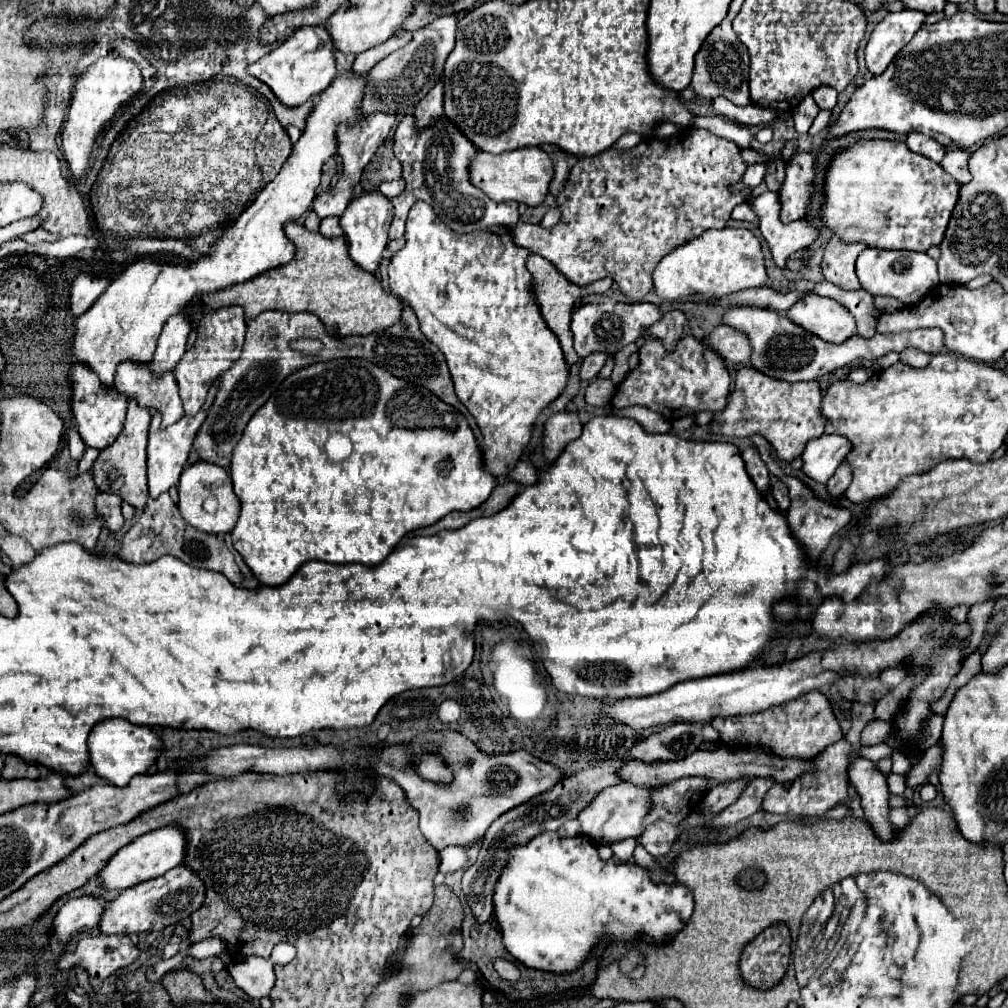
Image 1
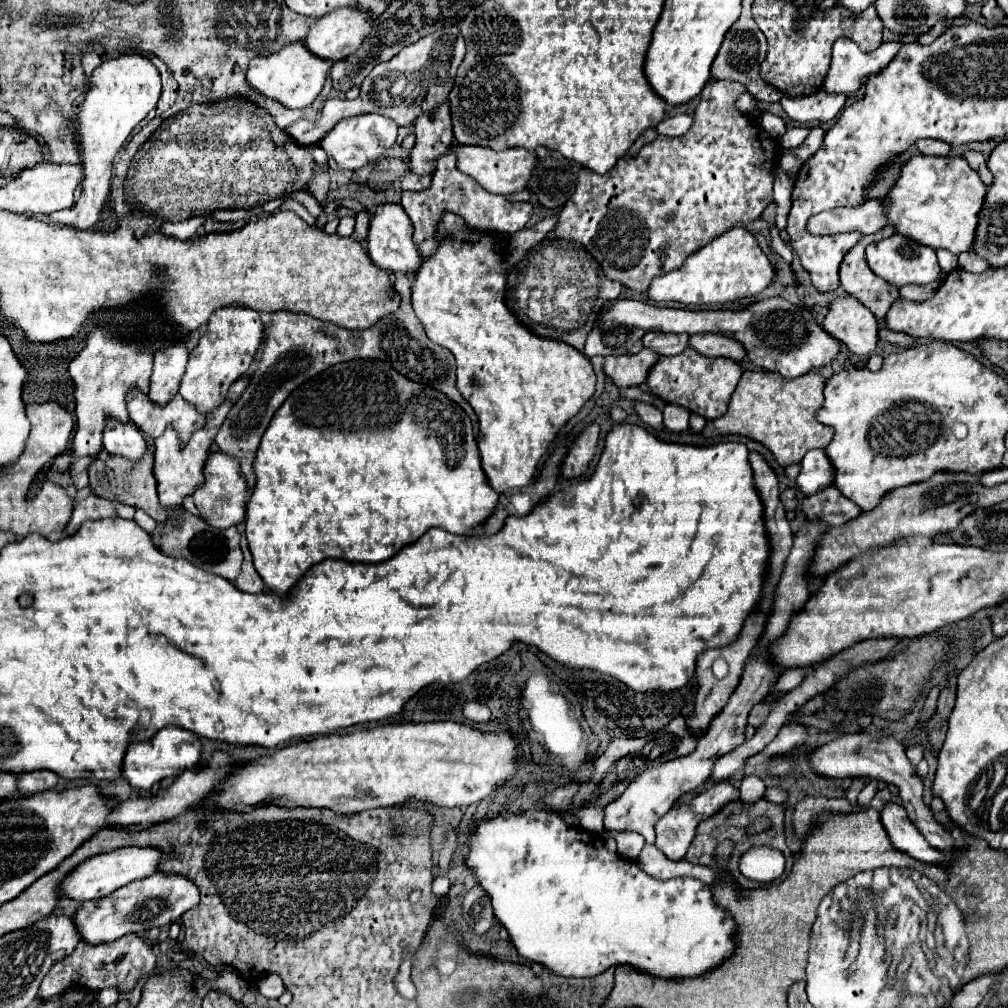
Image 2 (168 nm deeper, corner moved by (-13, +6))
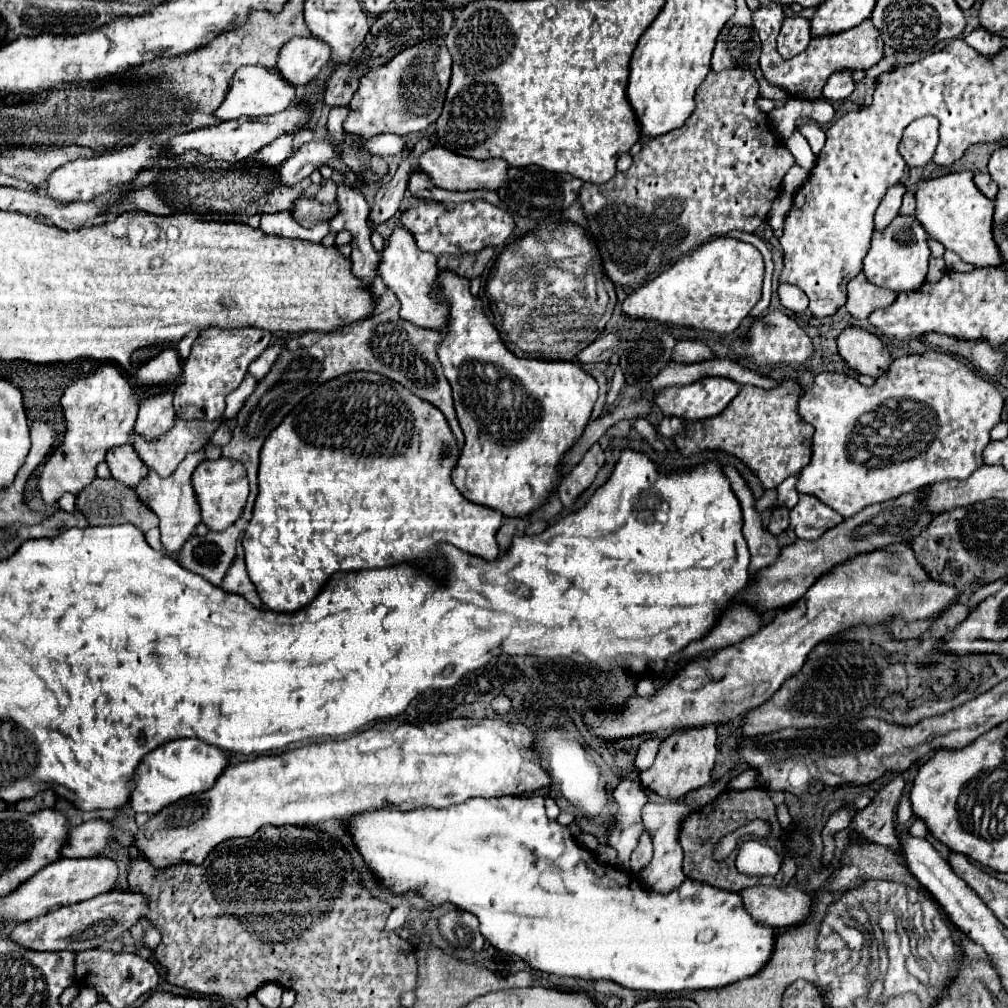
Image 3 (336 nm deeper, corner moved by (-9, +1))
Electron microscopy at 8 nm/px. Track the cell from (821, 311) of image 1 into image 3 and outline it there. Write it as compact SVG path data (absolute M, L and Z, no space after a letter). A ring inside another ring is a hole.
M848 327L838 337L838 353L858 373L880 377L888 365L890 365L890 351L878 339L874 333L860 329L860 327Z

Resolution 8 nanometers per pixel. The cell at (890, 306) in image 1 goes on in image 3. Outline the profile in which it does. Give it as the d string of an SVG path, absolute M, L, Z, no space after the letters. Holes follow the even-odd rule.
M932 257L932 259L930 259L930 271L928 271L926 279L924 279L924 287L926 287L926 285L934 285L934 283L938 283L938 279L944 275L944 269L946 269L944 259L936 259L936 257Z

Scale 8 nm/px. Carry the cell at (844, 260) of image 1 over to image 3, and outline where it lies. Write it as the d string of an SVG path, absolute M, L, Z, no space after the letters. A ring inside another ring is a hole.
M858 273L856 277L852 277L852 281L848 281L846 293L848 293L846 309L856 319L866 319L874 309L890 307L896 301L894 291L872 285L864 277L864 273Z

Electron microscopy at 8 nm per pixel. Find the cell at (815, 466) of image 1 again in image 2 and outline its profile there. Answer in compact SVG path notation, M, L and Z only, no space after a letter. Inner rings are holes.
M824 450L806 452L800 466L796 486L804 496L812 496L834 482L834 468L830 468L830 460L826 460Z

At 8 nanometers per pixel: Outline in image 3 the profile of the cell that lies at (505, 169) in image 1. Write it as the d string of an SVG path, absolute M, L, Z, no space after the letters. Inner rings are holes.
M432 147L420 157L420 171L428 173L438 187L450 191L498 191L508 177L508 165L500 157L488 161L474 161L470 157L450 153L442 147Z

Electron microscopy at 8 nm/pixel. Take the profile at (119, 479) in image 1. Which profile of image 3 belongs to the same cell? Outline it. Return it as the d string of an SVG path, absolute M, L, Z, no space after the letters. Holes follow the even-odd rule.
M96 477L86 489L82 489L78 493L76 499L76 507L88 517L90 525L118 525L118 523L132 523L136 527L140 527L142 531L148 531L152 527L158 525L158 517L156 513L142 505L142 501L138 501L138 495L134 489L130 489L128 485L122 485L118 481L110 479L100 479Z

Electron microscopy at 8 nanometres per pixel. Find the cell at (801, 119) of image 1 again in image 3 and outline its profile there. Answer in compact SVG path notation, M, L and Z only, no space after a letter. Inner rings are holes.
M842 69L834 72L828 83L824 85L822 95L832 101L842 101L850 97L856 89L856 83L852 79L852 69Z

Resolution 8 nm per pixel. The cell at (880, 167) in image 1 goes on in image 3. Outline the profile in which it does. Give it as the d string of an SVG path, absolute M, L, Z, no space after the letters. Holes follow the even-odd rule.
M960 171L934 179L930 177L918 179L914 189L916 197L914 217L922 223L928 237L940 241L944 249L954 251L962 261L974 267L1000 267L1002 259L992 239L994 201L978 191L972 177L974 177L972 171Z

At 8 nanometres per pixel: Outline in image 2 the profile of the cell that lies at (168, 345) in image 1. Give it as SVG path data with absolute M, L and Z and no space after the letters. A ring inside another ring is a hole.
M182 342L170 344L154 356L154 370L150 376L150 400L158 406L168 404L180 386L180 378L184 374L188 362L188 350Z

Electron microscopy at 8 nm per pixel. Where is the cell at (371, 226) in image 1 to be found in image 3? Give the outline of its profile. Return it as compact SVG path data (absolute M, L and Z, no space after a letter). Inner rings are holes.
M396 227L390 237L386 239L386 245L380 253L380 265L378 265L378 273L382 277L382 281L386 283L386 287L390 287L398 301L402 303L400 307L400 315L418 325L418 327L426 327L426 329L444 329L446 325L446 305L436 303L434 299L430 299L430 287L436 285L436 275L438 275L438 267L436 267L436 255L434 253L424 253L414 245L414 237L410 237L410 233L404 227Z

